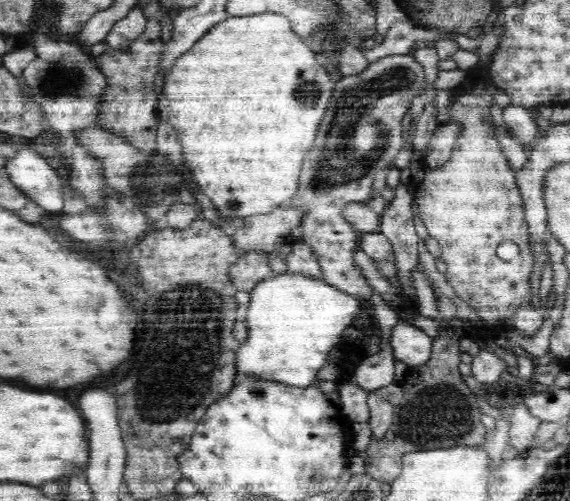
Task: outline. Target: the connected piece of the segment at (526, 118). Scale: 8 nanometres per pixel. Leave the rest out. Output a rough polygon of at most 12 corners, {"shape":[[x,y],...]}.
{"shape":[[509,105],[502,120],[529,148],[540,138],[531,108]]}

